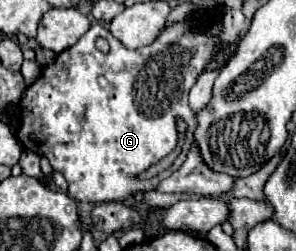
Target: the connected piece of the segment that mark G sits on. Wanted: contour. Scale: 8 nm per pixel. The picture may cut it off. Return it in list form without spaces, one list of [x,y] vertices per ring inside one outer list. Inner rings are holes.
[[[94,22],[92,28],[72,48],[64,50],[54,58],[54,62],[44,66],[36,82],[24,90],[24,96],[20,100],[22,116],[20,128],[16,130],[16,138],[24,146],[24,150],[48,158],[52,168],[68,180],[68,196],[78,202],[100,204],[124,200],[138,190],[152,190],[160,180],[164,180],[184,164],[186,152],[190,150],[196,128],[194,114],[188,106],[190,88],[206,70],[210,58],[218,62],[218,68],[224,68],[234,50],[236,44],[220,42],[218,38],[208,36],[204,30],[196,28],[192,22],[166,24],[166,28],[158,34],[158,38],[152,44],[128,50],[120,40],[116,40],[110,34],[110,30],[106,30],[100,22]],[[98,36],[104,36],[110,44],[110,50],[106,54],[102,54],[94,46]],[[178,116],[184,118],[184,122],[188,122],[188,134],[184,142],[178,142]],[[174,150],[178,150],[178,156],[174,158],[174,164],[168,170],[152,178],[142,178],[142,172],[158,164]]]

